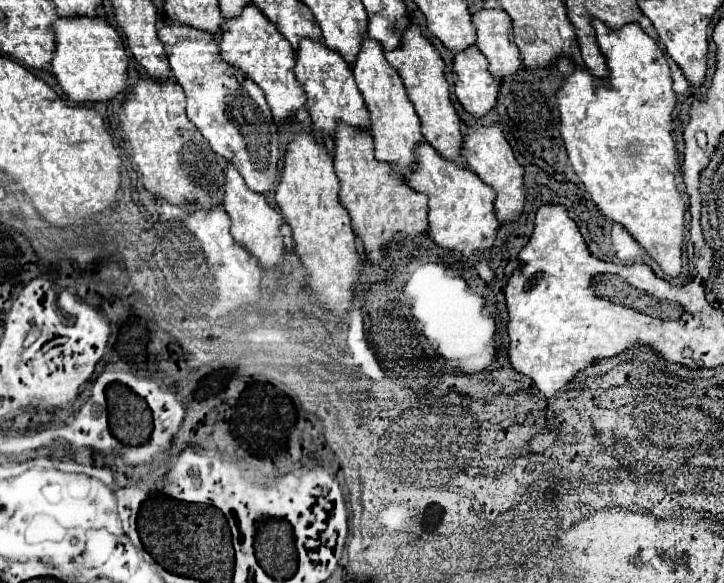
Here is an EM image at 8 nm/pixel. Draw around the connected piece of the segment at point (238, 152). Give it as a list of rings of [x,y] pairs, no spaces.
[[[161,22],[159,40],[165,46],[175,80],[187,96],[187,118],[205,136],[213,152],[239,170],[253,192],[271,192],[277,182],[281,152],[277,124],[265,102],[263,90],[241,70],[227,66],[219,54],[215,38],[203,30],[199,32],[191,26]]]

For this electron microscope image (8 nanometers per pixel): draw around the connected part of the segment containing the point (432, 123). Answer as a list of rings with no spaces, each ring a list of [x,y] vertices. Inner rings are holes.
[[[411,24],[401,40],[401,46],[397,46],[391,52],[385,52],[385,60],[399,72],[399,76],[405,82],[409,100],[415,106],[415,112],[421,120],[421,134],[425,136],[425,142],[431,144],[439,154],[443,154],[445,160],[451,160],[463,168],[467,168],[467,162],[461,158],[463,148],[463,126],[461,120],[453,108],[453,102],[449,98],[449,84],[445,80],[445,64],[439,58],[437,50],[431,46],[431,42],[421,34],[417,24]]]

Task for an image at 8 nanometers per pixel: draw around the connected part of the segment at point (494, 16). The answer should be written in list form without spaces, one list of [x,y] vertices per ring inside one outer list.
[[[483,8],[483,10],[479,10],[477,14],[473,14],[473,24],[477,28],[477,46],[485,54],[485,58],[489,60],[489,72],[497,80],[503,80],[507,74],[513,74],[513,72],[517,72],[517,70],[523,68],[519,48],[513,42],[511,18],[501,8],[495,8],[495,10]]]

